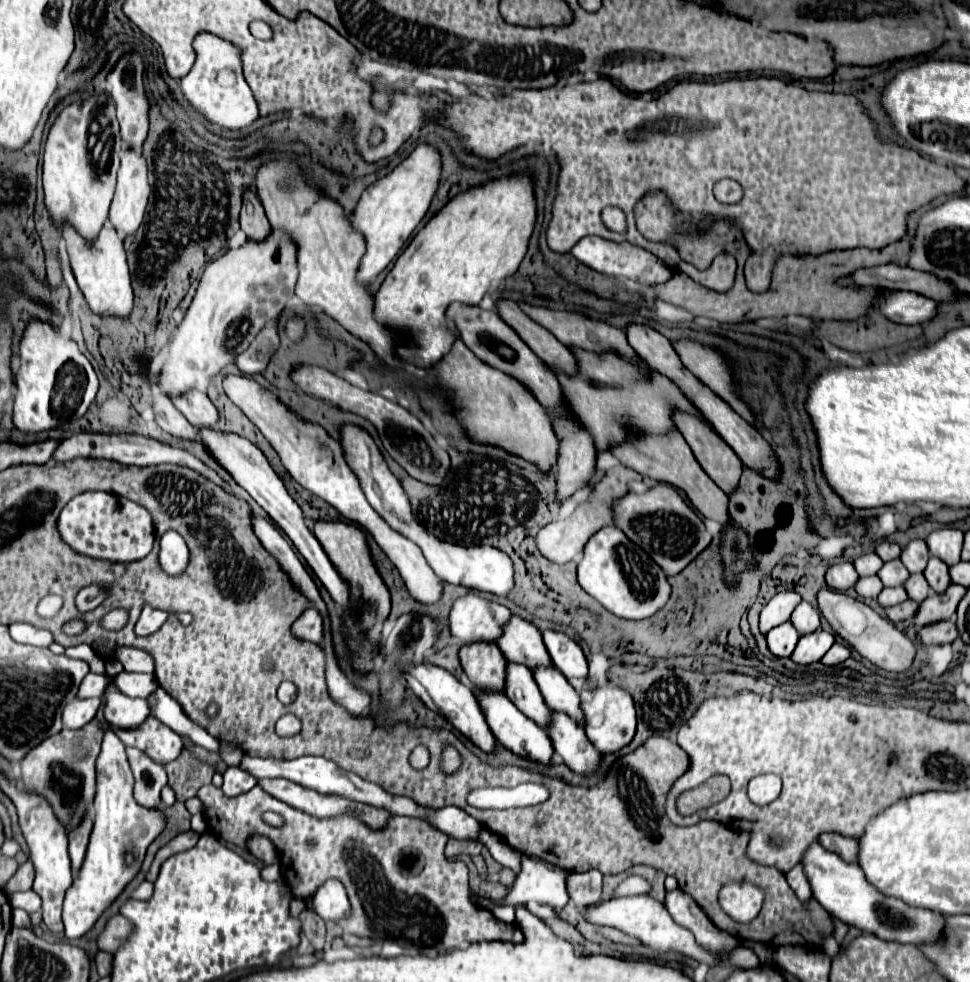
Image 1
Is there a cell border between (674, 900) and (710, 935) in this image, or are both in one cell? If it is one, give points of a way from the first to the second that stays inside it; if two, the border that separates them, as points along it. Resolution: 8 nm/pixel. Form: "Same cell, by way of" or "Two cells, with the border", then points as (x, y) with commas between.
Same cell, by way of (707, 936)

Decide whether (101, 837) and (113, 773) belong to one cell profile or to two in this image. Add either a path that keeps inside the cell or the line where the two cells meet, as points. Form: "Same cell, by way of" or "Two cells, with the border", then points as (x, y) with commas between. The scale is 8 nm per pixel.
Same cell, by way of (103, 799), (111, 784)

